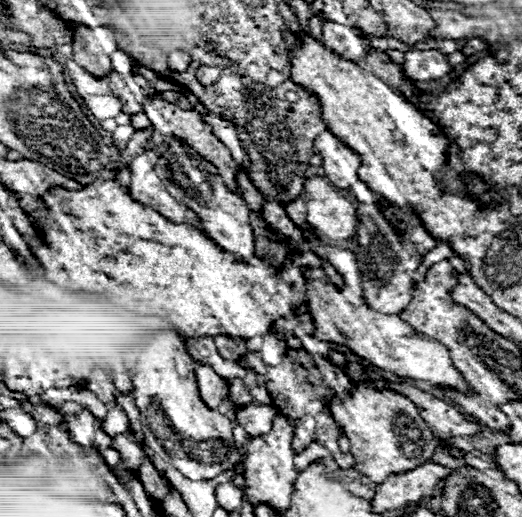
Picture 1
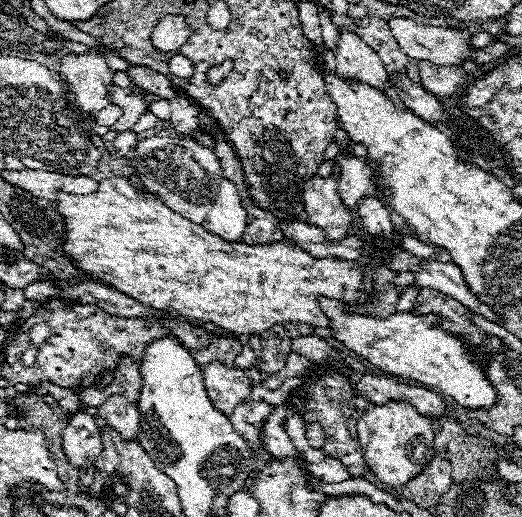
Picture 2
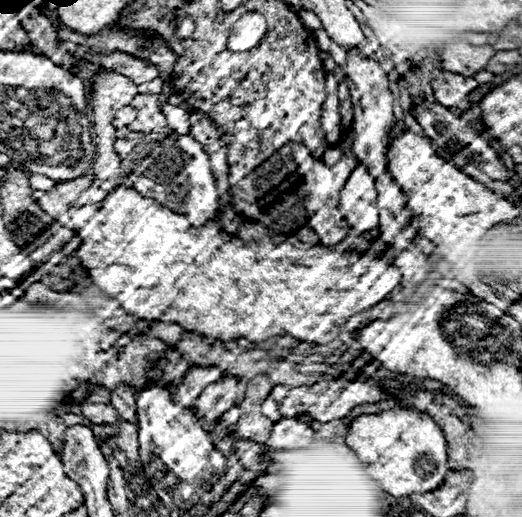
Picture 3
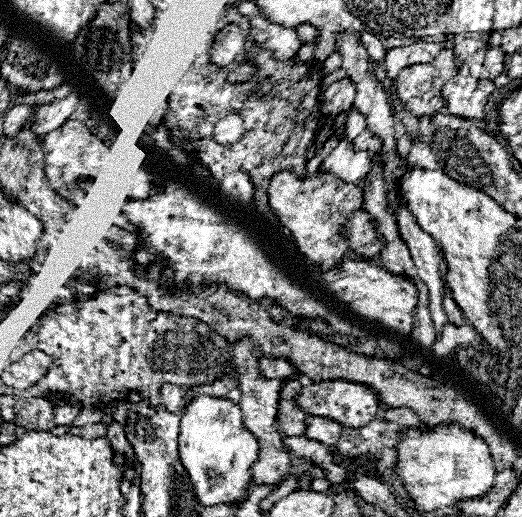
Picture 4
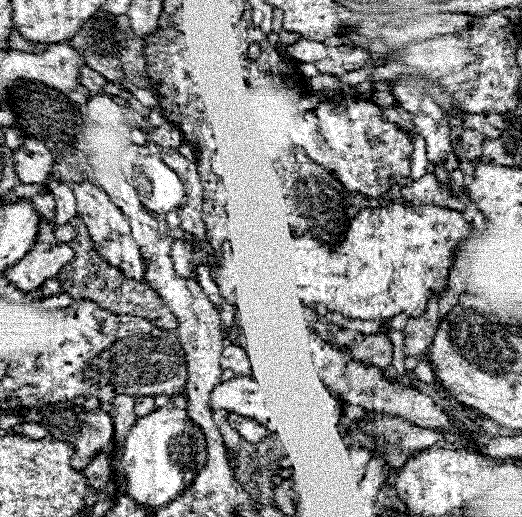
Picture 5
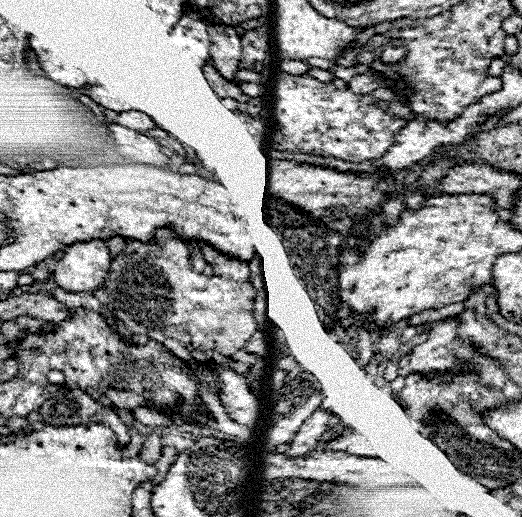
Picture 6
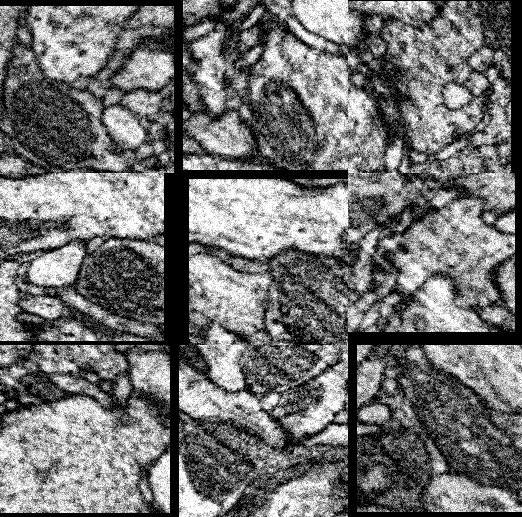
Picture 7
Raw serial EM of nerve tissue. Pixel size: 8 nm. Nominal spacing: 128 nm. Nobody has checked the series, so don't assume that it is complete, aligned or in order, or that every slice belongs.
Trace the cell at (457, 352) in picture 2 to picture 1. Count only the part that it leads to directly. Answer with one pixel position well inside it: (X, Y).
(342, 315)

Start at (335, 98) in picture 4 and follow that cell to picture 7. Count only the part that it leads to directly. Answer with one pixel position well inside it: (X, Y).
(419, 64)

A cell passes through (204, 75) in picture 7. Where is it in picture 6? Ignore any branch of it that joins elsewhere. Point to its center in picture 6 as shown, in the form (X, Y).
(226, 46)

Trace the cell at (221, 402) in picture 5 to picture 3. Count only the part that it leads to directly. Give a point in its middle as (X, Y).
(331, 400)

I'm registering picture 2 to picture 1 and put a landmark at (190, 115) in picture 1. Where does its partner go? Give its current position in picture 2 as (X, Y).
(193, 119)

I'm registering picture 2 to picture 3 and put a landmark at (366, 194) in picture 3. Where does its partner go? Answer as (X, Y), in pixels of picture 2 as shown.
(370, 188)

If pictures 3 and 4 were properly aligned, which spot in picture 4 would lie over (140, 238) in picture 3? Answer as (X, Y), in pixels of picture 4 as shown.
(180, 218)

